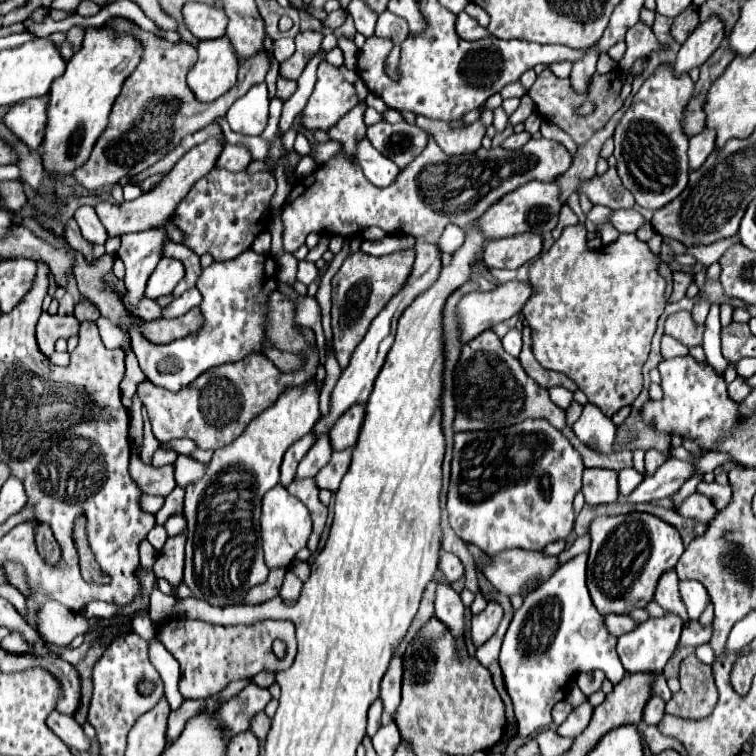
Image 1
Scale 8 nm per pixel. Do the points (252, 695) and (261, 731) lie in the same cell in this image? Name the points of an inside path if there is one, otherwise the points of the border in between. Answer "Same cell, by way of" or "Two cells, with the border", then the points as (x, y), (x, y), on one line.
Two cells, with the border (250, 731), (250, 725), (253, 721), (253, 718), (255, 718), (255, 716), (259, 712), (264, 711)

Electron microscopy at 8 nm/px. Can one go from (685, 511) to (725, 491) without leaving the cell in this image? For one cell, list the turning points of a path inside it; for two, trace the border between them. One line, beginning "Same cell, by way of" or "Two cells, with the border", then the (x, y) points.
Two cells, with the border (696, 491), (699, 494), (706, 496), (711, 502), (713, 502), (713, 504), (718, 508), (718, 511)

